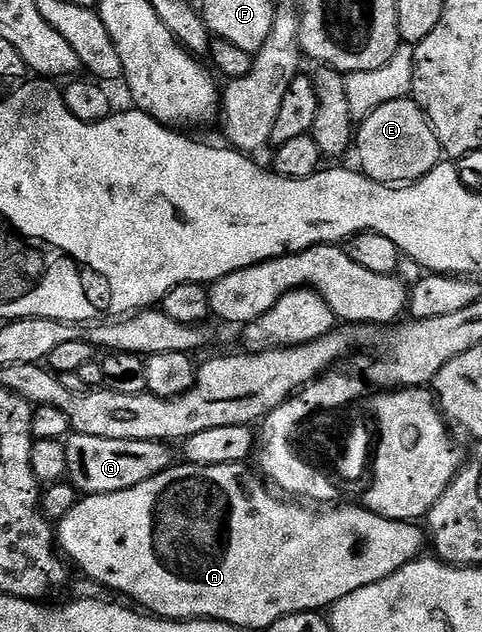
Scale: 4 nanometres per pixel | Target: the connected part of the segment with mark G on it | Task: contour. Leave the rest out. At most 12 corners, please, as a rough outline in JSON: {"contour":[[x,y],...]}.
{"contour":[[65,438],[79,494],[128,491],[169,469],[161,441]]}

